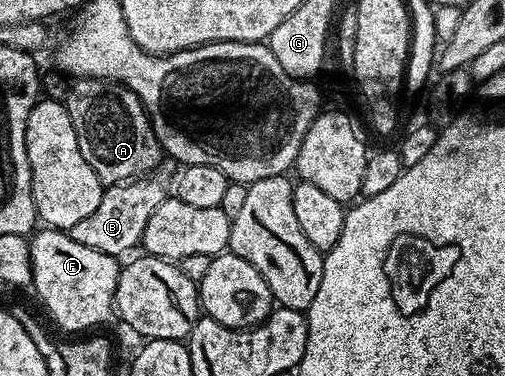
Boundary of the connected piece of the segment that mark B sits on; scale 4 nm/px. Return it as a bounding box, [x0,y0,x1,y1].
[68,172,168,256]

